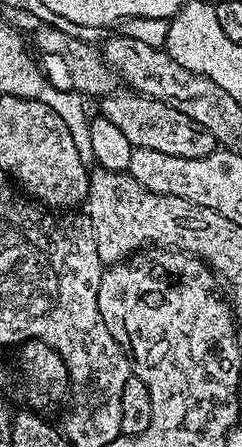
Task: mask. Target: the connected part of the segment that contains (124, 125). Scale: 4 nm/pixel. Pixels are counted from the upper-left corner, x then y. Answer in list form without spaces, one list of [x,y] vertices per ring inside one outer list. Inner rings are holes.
[[[118,89],[112,95],[104,96],[100,100],[99,111],[123,132],[133,148],[155,149],[158,153],[171,153],[171,157],[188,159],[202,159],[218,150],[217,138],[203,125],[199,125],[199,121],[191,121],[187,113],[179,113],[179,109],[171,109],[171,105],[163,105],[163,101],[158,99],[149,99],[146,95],[133,91],[123,91]]]

